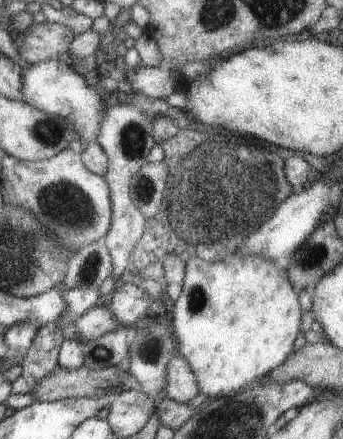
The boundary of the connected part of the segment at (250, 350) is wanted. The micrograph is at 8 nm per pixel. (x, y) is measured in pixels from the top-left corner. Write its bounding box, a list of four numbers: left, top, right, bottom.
[170,254,303,399]

